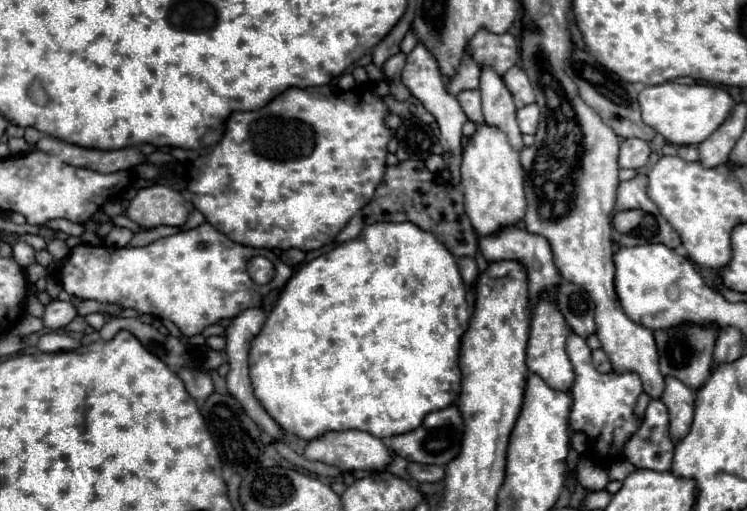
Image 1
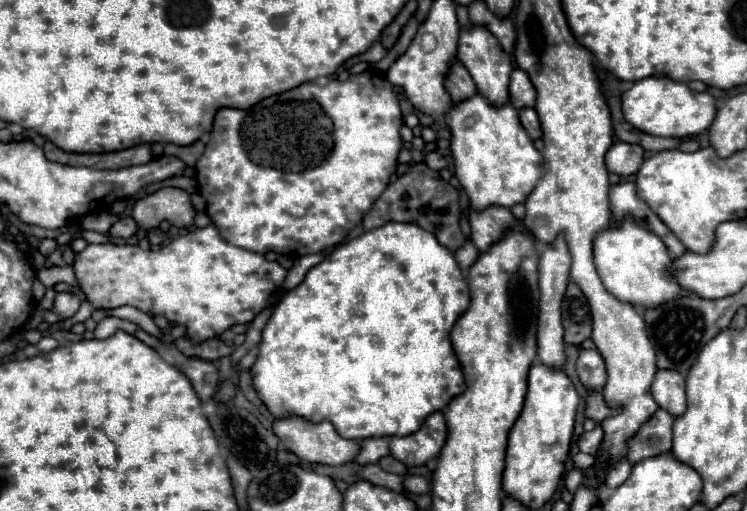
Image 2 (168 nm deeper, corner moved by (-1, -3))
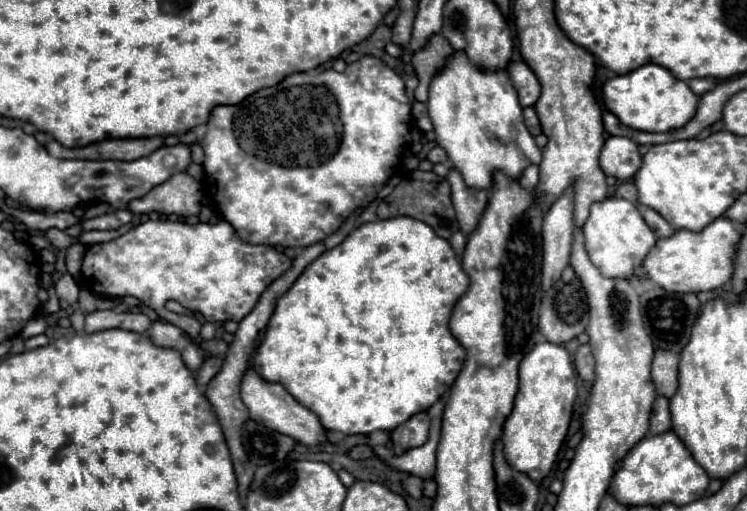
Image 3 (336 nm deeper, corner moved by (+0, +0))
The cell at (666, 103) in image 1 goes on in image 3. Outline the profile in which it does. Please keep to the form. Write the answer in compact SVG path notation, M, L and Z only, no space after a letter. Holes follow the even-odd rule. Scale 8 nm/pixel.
M654 63L642 65L634 69L634 73L608 79L602 85L602 101L604 107L612 111L624 125L650 133L664 133L676 127L684 127L694 117L698 105L698 97L684 81L676 79L666 67Z

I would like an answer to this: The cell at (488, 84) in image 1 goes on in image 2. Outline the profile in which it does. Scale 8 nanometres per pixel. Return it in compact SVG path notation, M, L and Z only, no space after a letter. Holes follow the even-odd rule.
M473 26L469 30L461 30L459 36L459 50L457 50L457 58L459 62L469 70L477 92L483 92L483 96L487 96L487 100L491 100L491 104L509 104L509 76L513 70L513 62L509 54L497 54L503 52L499 42L495 40L495 36L489 34L487 28L481 26Z

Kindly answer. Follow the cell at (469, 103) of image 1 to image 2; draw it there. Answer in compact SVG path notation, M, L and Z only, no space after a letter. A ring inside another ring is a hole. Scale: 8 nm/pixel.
M455 62L451 66L451 72L447 76L447 84L445 86L447 86L447 90L449 90L449 94L451 94L451 98L455 102L467 100L467 96L475 96L475 92L477 92L471 74L467 72L467 68L461 62Z

